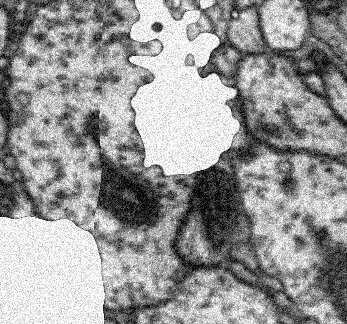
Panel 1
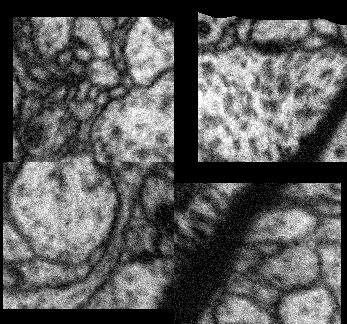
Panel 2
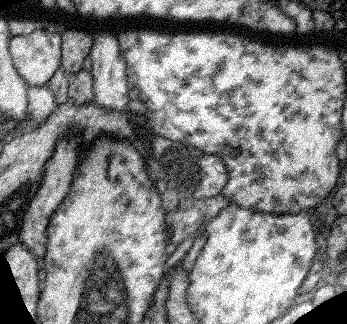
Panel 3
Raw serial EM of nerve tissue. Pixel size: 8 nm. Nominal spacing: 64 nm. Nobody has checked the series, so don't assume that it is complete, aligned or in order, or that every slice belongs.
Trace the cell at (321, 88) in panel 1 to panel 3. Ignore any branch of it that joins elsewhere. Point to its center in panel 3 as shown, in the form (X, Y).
(41, 106)

